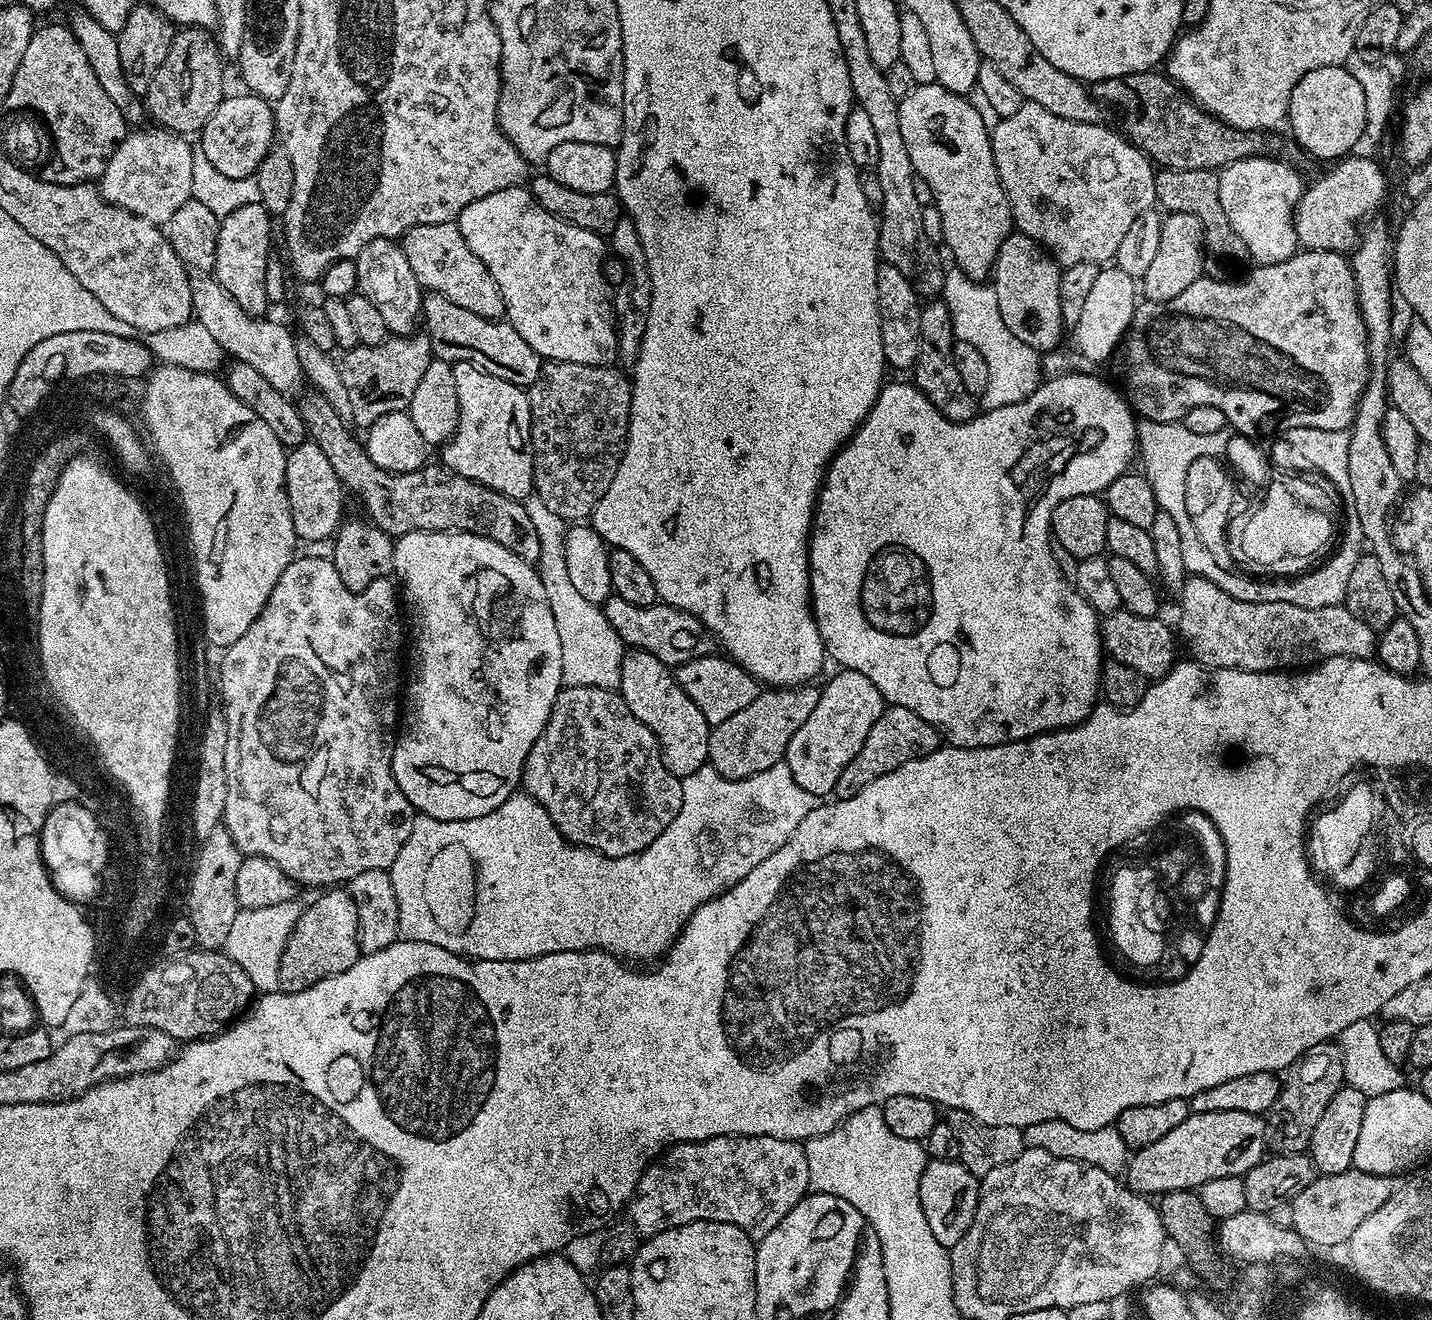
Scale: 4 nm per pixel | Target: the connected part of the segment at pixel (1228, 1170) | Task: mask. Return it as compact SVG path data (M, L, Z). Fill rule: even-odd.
M1222 1110L1214 1114L1192 1112L1182 1126L1158 1138L1158 1142L1150 1142L1150 1146L1131 1153L1126 1167L1126 1184L1133 1192L1149 1198L1174 1190L1199 1190L1210 1178L1245 1176L1265 1159L1268 1147L1264 1116L1246 1114L1242 1110Z

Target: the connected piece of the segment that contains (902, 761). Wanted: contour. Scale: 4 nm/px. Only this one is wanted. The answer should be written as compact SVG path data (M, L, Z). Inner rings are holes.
M894 704L885 707L878 722L874 722L870 734L866 734L866 742L862 742L862 750L858 750L858 754L850 758L850 766L846 766L842 774L838 774L835 799L854 798L854 794L870 786L874 778L882 778L882 774L890 774L890 770L898 770L898 766L906 766L906 762L926 758L934 754L941 746L940 731L930 722L926 722L926 718L918 718L918 714L914 714L914 710L906 710L906 706Z

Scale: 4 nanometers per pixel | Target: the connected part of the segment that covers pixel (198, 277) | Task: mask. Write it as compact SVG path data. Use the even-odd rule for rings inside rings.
M196 274L191 277L192 282L192 311L195 323L206 326L214 337L214 342L222 346L222 350L233 361L254 366L274 390L285 394L293 394L305 383L304 371L298 360L296 349L297 337L284 324L276 320L251 316L230 294L208 274Z

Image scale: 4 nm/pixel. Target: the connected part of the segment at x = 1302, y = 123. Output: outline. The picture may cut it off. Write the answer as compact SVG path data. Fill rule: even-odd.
M1335 64L1334 66L1322 66L1318 70L1310 70L1298 86L1290 94L1290 106L1288 107L1287 127L1292 127L1292 136L1312 156L1320 160L1336 162L1347 157L1359 145L1360 139L1366 130L1366 98L1362 94L1362 85L1350 74L1347 67Z

